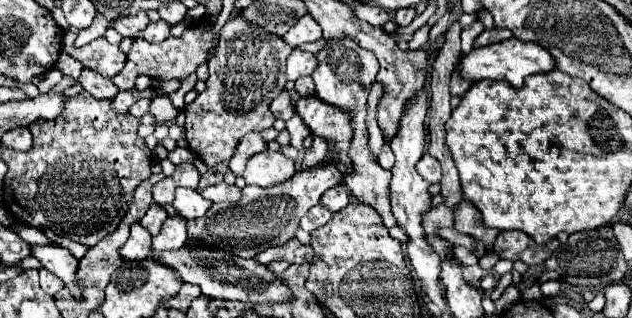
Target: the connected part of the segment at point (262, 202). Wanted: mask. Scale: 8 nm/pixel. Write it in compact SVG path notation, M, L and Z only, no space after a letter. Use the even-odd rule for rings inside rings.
M317 96L299 98L301 112L297 112L303 122L309 126L309 130L327 142L327 156L325 162L321 162L315 168L307 168L297 172L287 182L281 182L273 188L259 188L259 186L245 186L241 190L241 200L235 204L213 204L205 216L189 220L189 236L187 242L199 240L207 246L227 248L231 254L239 254L243 258L255 258L255 254L263 252L267 246L279 246L285 244L295 236L295 230L299 228L299 220L305 216L309 208L319 204L319 198L325 190L345 184L345 178L353 174L353 162L349 160L349 144L353 140L351 130L351 118L341 108L333 108L331 104L325 104L323 100L317 100Z

